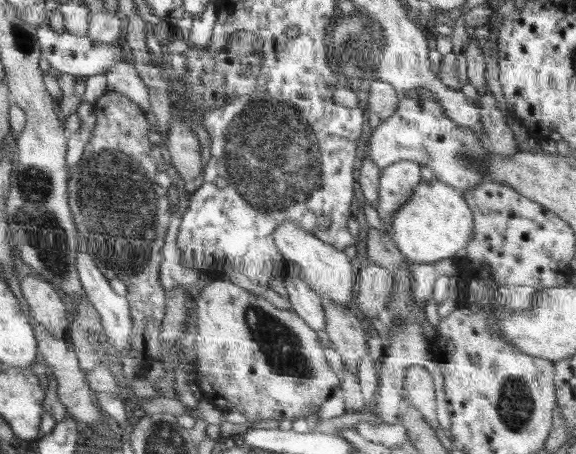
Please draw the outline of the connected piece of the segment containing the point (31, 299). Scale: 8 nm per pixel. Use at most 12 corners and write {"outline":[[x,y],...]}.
{"outline":[[25,278],[20,289],[30,316],[62,338],[67,310],[53,286]]}

